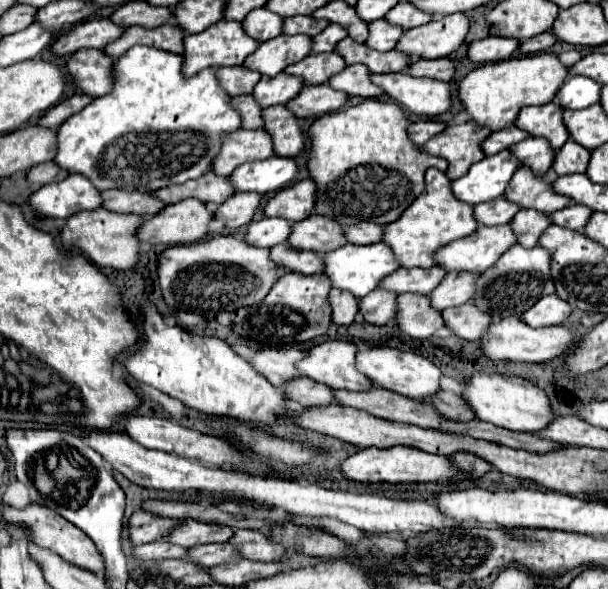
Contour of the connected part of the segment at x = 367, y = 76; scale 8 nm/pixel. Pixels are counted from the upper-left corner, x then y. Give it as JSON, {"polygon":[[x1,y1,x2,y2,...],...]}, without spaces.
{"polygon":[[349,65,345,71,337,73,337,77,331,77,329,85,333,89,345,91,349,95,357,97,383,97,385,91,371,81,371,73,365,65]]}

